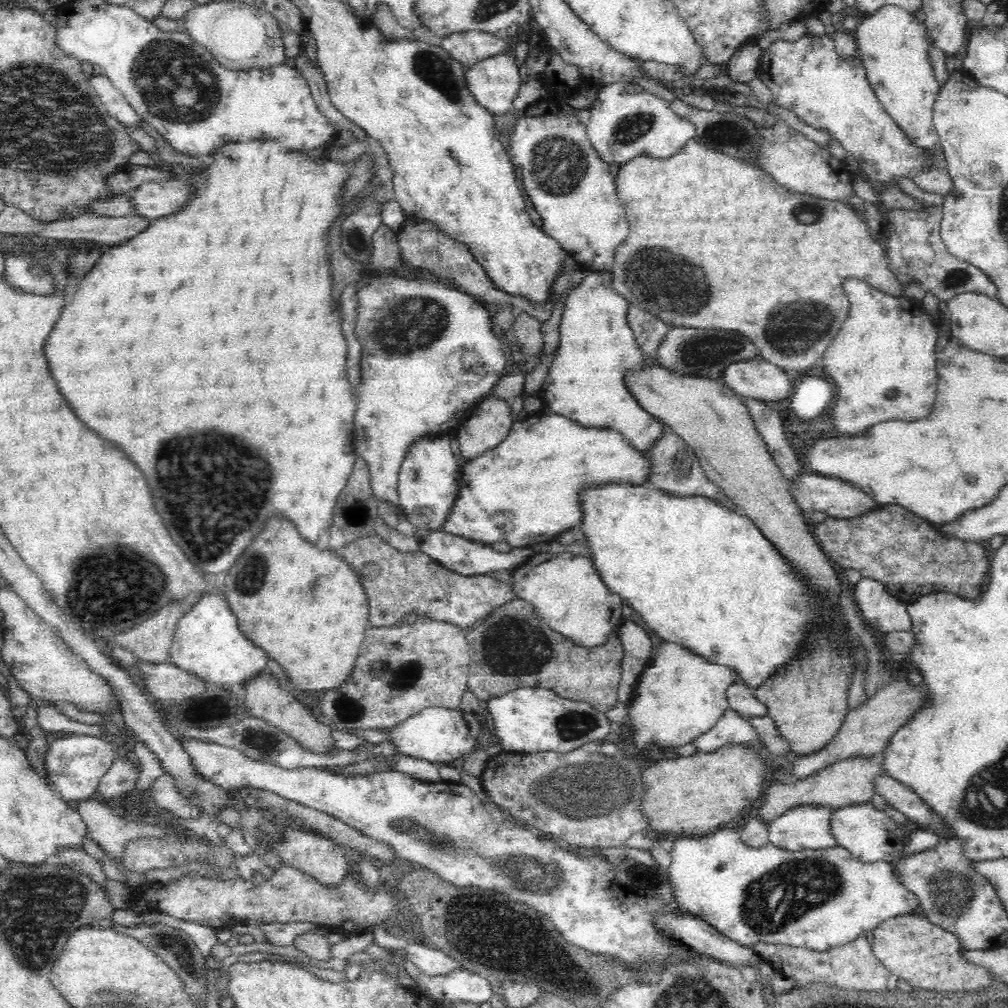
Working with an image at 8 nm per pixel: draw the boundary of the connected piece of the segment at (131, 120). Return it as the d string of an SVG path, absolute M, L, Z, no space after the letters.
M92 74L90 84L107 108L108 114L119 120L125 127L140 128L142 118L134 107L125 99L121 90L118 90L106 75Z

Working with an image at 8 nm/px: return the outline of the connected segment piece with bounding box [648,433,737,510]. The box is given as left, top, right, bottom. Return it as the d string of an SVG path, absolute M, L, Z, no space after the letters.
M674 433L662 434L656 440L656 444L648 451L648 455L651 460L648 477L650 486L669 492L674 496L705 496L718 501L730 510L737 510L729 496L726 496L716 484L710 482L701 467L701 462L696 456L695 450L689 444L686 444L682 437Z

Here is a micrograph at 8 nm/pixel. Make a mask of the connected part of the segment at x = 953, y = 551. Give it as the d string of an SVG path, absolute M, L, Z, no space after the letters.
M895 504L879 505L874 510L851 519L826 517L822 524L812 527L812 533L820 548L828 552L830 560L840 564L842 568L858 570L863 577L880 581L893 597L904 603L916 602L924 593L932 592L949 592L966 600L976 598L982 592L984 578L991 566L991 560L986 557L989 548L986 543L946 537L930 521Z

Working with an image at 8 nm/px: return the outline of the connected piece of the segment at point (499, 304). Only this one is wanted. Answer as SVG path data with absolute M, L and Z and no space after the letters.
M408 215L404 227L396 234L401 258L406 265L422 268L436 275L439 280L448 281L456 289L472 295L476 300L487 305L493 315L502 308L508 307L511 315L516 318L526 308L522 296L512 296L494 286L468 245L453 240L442 233L436 225Z

